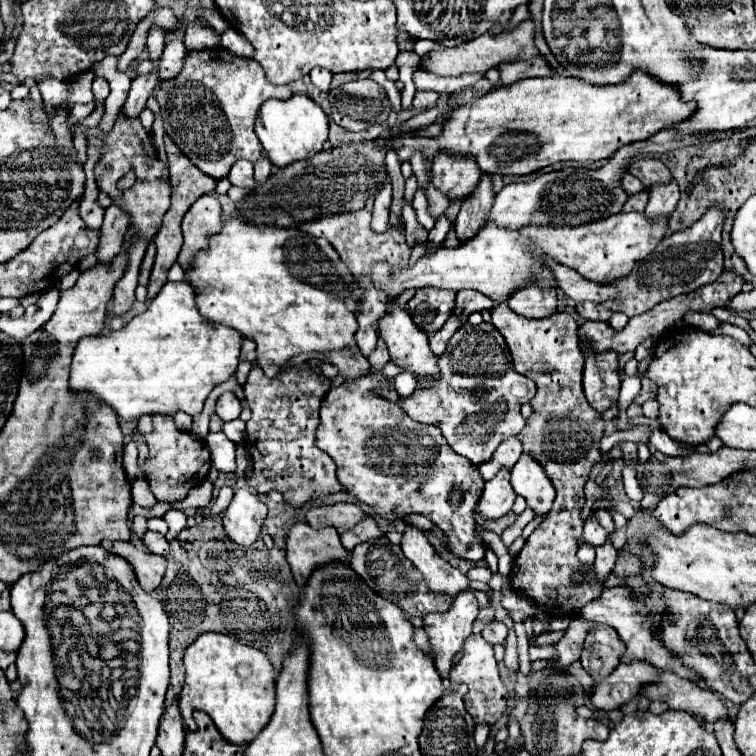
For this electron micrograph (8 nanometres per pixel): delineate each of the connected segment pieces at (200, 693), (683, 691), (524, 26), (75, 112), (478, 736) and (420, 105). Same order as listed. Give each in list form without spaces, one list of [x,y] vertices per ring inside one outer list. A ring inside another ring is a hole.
[[[218,632],[200,634],[184,654],[186,680],[178,698],[182,718],[194,730],[194,710],[204,710],[232,744],[250,742],[272,716],[274,704],[274,668],[262,650],[246,646],[232,636]]]
[[[662,672],[660,682],[652,682],[652,686],[644,688],[650,700],[662,700],[672,710],[686,710],[706,722],[728,720],[726,704],[712,690],[704,690],[698,684],[676,676],[674,672]]]
[[[526,20],[518,28],[514,28],[510,32],[502,32],[498,36],[482,34],[478,38],[472,38],[466,46],[440,48],[440,50],[428,52],[420,60],[420,68],[426,68],[426,70],[430,70],[434,74],[440,74],[440,76],[460,76],[464,72],[486,72],[488,68],[498,66],[502,62],[532,60],[534,56],[538,56],[538,50],[536,50],[534,40],[536,40],[536,24],[532,20]]]
[[[90,102],[90,104],[72,104],[68,110],[72,110],[72,112],[68,112],[68,120],[70,122],[80,122],[80,120],[84,120],[92,110],[94,110],[94,104],[96,102]]]
[[[486,722],[476,724],[476,730],[474,730],[474,740],[476,740],[476,746],[478,746],[478,748],[484,748],[486,740],[488,740],[488,734],[490,734],[490,726],[488,726]]]
[[[416,92],[416,96],[414,96],[414,108],[416,110],[428,110],[430,106],[434,106],[436,104],[436,100],[438,100],[438,92]]]

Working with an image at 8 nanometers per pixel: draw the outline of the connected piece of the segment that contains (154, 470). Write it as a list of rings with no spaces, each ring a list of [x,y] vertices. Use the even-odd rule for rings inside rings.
[[[158,414],[158,416],[140,418],[138,430],[144,434],[148,450],[150,450],[150,456],[146,458],[146,464],[144,464],[144,474],[146,474],[150,488],[152,488],[152,494],[158,500],[162,500],[162,502],[180,500],[188,494],[190,488],[194,488],[196,484],[206,480],[208,470],[210,470],[208,448],[204,446],[202,440],[194,438],[192,434],[180,432],[174,426],[174,420],[170,416],[164,418]]]

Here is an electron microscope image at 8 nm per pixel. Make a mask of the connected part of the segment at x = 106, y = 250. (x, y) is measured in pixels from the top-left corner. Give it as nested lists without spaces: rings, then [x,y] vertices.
[[[116,206],[106,208],[104,222],[100,228],[100,244],[96,250],[96,258],[100,264],[108,264],[124,250],[124,234],[128,230],[128,218],[124,218],[122,210]]]

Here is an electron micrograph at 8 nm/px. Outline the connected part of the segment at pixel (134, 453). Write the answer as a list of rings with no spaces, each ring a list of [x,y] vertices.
[[[130,440],[124,446],[124,470],[126,470],[128,478],[136,478],[136,474],[138,474],[136,460],[138,460],[138,444],[134,440]]]

